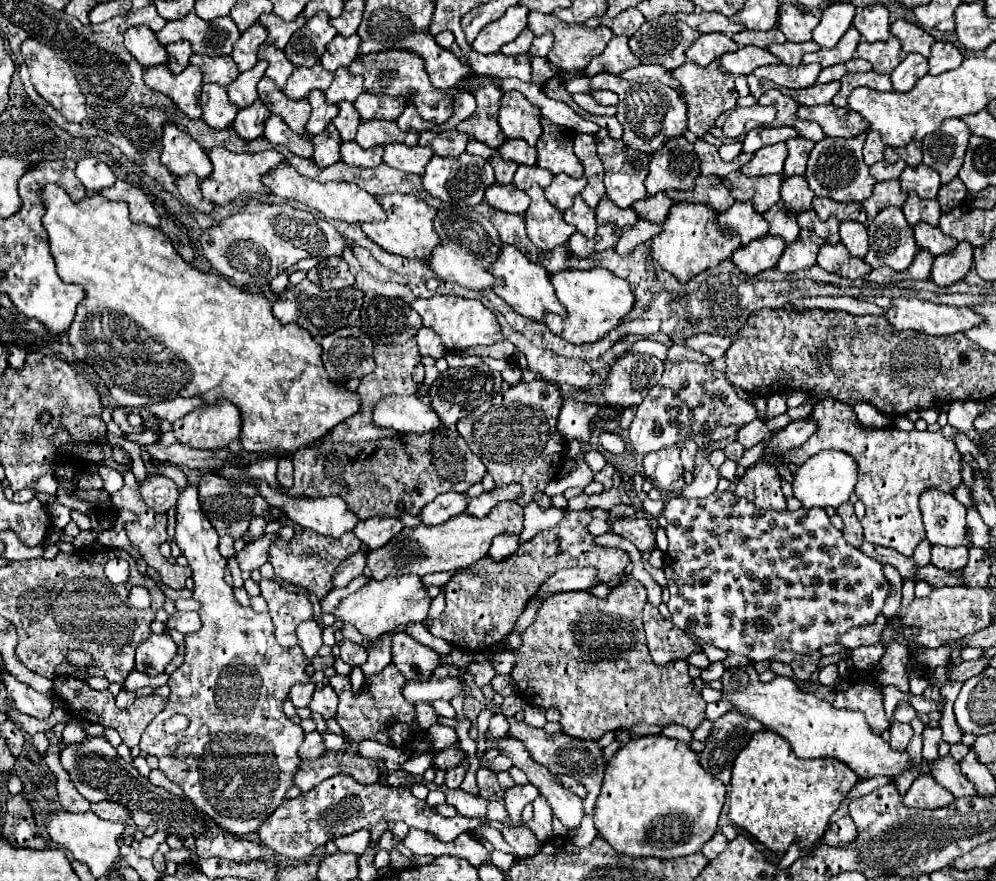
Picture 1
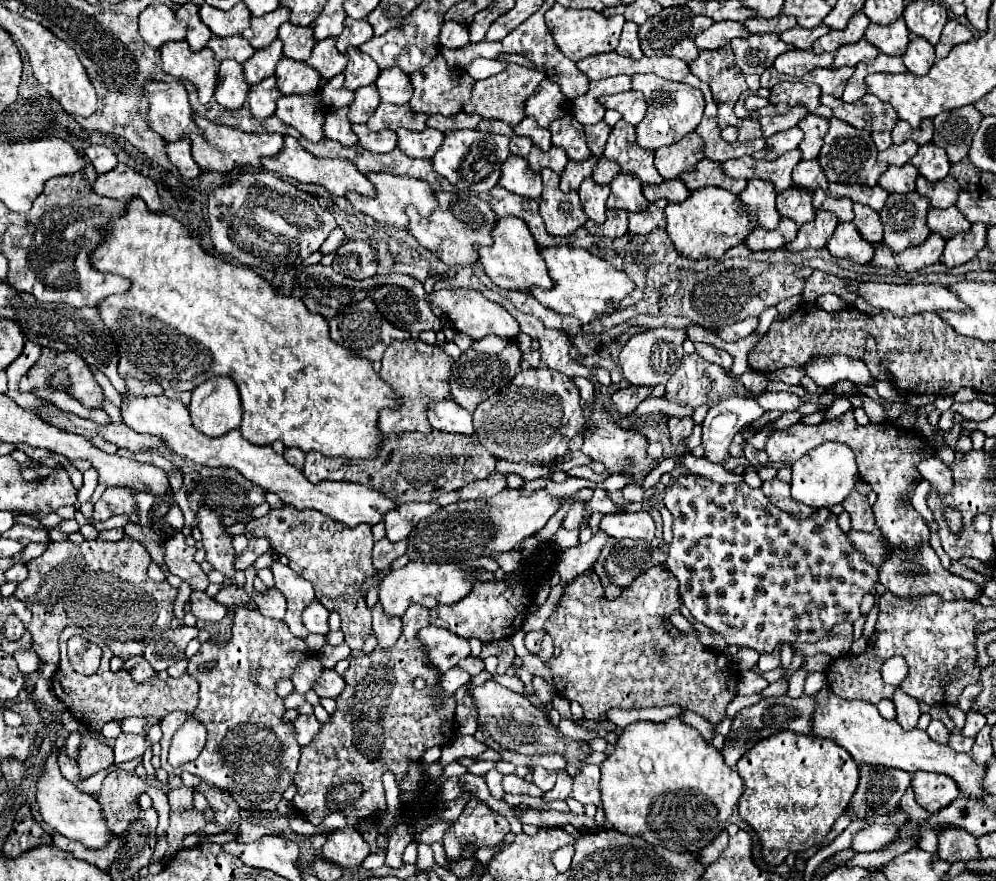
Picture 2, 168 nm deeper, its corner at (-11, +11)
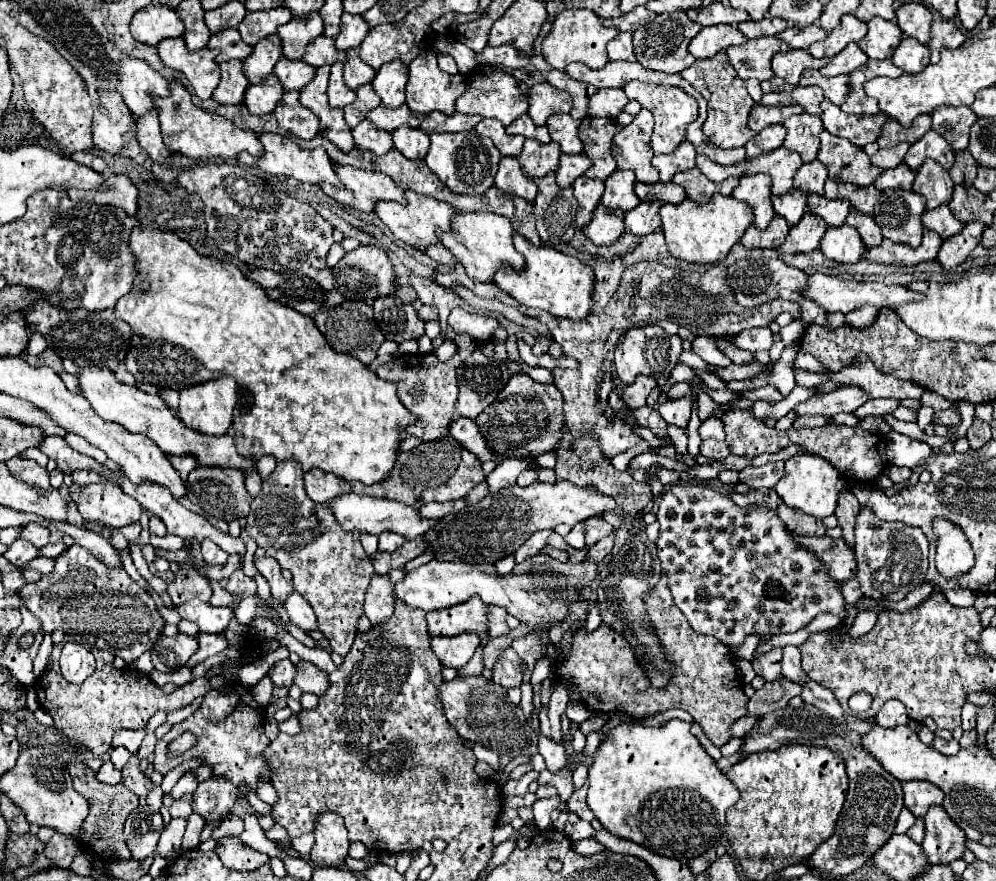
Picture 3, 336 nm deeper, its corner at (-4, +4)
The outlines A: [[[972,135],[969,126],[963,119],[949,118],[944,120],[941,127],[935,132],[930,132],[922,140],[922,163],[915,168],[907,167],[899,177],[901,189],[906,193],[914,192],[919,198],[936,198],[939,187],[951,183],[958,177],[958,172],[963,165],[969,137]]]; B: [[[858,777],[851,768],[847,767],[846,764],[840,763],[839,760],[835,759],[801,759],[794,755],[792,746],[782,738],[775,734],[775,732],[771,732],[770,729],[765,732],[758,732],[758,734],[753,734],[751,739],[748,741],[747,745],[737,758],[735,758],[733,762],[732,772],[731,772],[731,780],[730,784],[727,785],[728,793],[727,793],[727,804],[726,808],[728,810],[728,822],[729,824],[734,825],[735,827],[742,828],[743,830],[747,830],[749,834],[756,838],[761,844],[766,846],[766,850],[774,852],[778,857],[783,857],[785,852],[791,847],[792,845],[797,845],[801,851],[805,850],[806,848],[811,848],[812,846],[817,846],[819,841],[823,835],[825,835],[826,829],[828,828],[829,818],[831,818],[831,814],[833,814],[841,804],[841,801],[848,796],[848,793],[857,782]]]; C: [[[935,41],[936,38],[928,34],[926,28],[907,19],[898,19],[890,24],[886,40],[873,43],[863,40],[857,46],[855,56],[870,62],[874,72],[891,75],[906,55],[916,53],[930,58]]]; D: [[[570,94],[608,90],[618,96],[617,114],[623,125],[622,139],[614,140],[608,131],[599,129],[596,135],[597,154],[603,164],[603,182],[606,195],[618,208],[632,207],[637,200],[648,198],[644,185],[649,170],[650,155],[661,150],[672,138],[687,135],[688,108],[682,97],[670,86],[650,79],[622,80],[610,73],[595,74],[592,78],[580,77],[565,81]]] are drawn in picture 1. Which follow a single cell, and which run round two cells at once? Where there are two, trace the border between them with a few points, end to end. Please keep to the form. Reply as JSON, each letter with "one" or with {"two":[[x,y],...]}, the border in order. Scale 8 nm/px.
{"A":{"two":[[922,163],[932,167],[938,173],[942,184]]},"B":"one","C":{"two":[[890,33],[899,40],[901,49],[906,54]]},"D":{"two":[[622,138],[626,145],[649,155]]}}

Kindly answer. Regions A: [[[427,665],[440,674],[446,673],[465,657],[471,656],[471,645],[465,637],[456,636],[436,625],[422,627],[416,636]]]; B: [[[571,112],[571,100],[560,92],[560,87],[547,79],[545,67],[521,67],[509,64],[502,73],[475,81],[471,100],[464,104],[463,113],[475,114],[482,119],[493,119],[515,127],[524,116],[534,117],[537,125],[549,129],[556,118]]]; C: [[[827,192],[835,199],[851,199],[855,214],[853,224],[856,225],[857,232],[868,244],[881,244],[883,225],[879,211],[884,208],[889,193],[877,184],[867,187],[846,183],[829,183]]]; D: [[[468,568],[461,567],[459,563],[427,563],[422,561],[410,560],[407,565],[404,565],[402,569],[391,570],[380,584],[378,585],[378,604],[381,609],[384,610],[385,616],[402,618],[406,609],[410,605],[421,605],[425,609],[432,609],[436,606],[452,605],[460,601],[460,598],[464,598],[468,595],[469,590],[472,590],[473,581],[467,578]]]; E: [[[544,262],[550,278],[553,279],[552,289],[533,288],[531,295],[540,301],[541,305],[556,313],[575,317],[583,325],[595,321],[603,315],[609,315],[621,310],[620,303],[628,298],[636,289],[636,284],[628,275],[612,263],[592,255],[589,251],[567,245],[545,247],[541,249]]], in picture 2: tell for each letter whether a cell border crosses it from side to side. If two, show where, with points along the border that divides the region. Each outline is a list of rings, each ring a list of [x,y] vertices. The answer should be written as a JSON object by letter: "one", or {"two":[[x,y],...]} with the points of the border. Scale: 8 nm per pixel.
{"A":"one","B":{"two":[[546,78],[525,99],[523,104],[525,115]]},"C":{"two":[[853,202],[860,202],[878,212]]},"D":"one","E":"one"}

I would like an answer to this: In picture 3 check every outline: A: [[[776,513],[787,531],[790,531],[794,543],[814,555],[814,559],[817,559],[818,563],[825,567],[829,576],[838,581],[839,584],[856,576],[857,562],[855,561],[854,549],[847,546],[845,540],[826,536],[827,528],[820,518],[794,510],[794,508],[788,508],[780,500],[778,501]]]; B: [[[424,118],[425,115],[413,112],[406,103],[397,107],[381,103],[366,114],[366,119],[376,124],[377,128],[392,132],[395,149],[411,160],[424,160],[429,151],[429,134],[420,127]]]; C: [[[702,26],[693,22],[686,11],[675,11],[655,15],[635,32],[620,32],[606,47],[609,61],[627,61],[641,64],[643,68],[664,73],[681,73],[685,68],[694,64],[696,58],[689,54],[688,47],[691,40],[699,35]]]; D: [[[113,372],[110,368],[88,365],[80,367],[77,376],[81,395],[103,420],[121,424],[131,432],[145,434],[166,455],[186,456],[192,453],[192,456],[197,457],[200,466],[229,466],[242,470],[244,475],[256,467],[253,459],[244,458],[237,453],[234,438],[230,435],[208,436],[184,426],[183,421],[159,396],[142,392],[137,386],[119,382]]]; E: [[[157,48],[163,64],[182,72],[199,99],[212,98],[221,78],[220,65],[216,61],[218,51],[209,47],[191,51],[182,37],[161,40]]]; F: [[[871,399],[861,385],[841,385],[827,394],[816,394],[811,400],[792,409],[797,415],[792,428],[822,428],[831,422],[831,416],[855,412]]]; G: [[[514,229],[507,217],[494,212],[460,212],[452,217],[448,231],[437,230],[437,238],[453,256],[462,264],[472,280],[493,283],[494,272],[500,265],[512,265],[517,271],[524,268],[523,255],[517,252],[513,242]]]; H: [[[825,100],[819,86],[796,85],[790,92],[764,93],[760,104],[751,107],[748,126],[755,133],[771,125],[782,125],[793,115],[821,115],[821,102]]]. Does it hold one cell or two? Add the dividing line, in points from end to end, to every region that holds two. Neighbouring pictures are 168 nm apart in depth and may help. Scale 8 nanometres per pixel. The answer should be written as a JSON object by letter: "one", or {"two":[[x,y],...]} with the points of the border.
{"A":{"two":[[790,533],[795,532],[808,536],[825,535]]},"B":{"two":[[419,127],[402,124],[392,132]]},"C":{"two":[[633,33],[631,43],[636,60]]},"D":"one","E":"one","F":{"two":[[797,417],[801,414],[822,414],[830,417]]},"G":"one","H":{"two":[[760,103],[772,106],[798,104],[805,112]]}}

